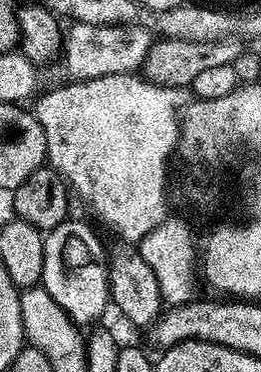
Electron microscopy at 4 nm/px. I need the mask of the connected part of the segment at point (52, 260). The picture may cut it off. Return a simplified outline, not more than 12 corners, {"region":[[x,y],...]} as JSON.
{"region":[[94,228],[46,231],[42,289],[76,324],[109,306]]}

